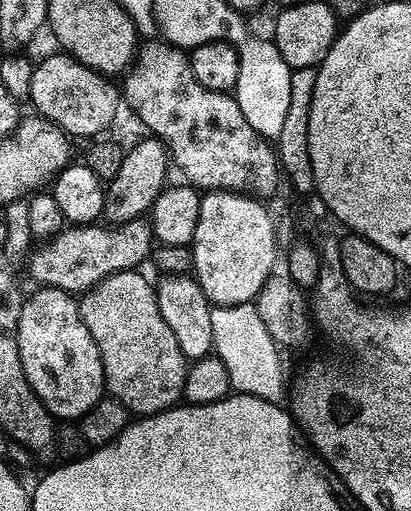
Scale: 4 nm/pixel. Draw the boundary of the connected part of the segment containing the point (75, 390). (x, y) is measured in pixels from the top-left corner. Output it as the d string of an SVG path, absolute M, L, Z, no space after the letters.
M46 286L37 291L37 294L32 294L29 298L27 295L20 308L16 333L18 356L22 360L26 380L34 388L45 408L57 419L79 420L86 412L90 412L90 408L94 408L94 404L98 404L101 398L105 397L102 356L98 352L98 344L94 344L94 336L90 336L82 320L77 299L69 291L58 290L55 286Z

